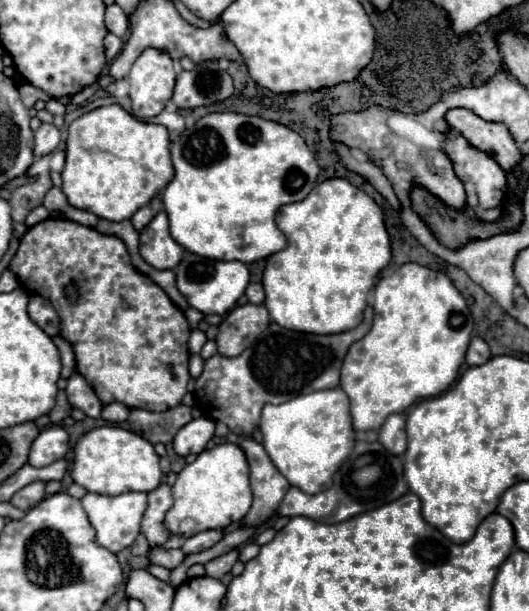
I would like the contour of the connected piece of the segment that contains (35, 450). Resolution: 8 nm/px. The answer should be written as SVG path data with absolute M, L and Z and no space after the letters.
M49 426L39 432L39 436L31 444L29 464L35 468L49 466L61 460L69 450L69 436L61 426Z

